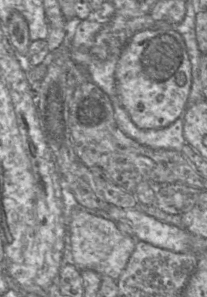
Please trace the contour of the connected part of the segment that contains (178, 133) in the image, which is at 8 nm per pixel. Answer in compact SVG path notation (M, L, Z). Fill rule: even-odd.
M118 96L110 99L116 123L126 136L152 149L182 150L186 142L183 135L183 118L176 119L164 128L140 129L131 121Z

